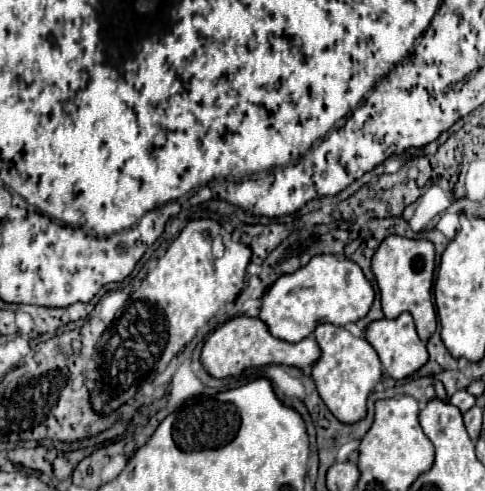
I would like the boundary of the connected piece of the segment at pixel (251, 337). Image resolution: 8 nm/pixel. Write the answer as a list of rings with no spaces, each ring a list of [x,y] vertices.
[[[235,316],[227,320],[223,326],[219,326],[203,344],[201,350],[201,364],[213,378],[227,378],[237,376],[245,368],[251,366],[265,366],[265,364],[289,364],[295,368],[311,366],[319,358],[321,350],[315,342],[315,336],[307,336],[301,342],[285,342],[269,334],[269,330],[263,326],[259,318],[247,318],[247,316]]]

